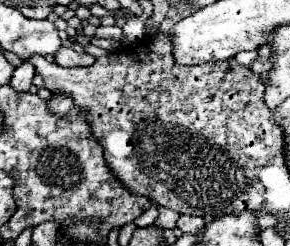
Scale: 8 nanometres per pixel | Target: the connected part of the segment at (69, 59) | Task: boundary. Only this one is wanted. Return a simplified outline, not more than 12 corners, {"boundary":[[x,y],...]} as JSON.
{"boundary":[[60,48],[54,54],[56,64],[90,66],[96,58],[72,48]]}

